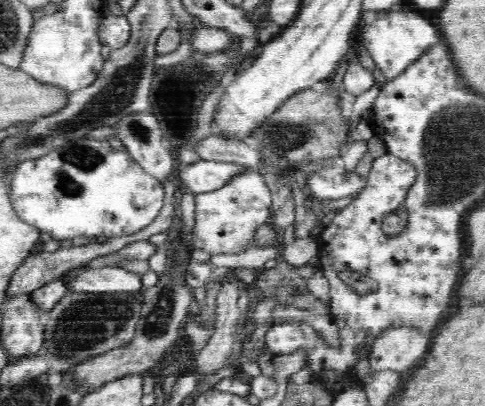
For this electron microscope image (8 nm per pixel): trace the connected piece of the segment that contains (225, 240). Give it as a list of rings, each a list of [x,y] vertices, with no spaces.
[[[247,170],[241,176],[231,178],[225,186],[217,190],[197,194],[194,201],[197,204],[197,212],[191,246],[203,248],[204,251],[211,252],[212,256],[245,252],[253,245],[257,228],[266,224],[269,216],[272,216],[272,194],[257,170]]]

